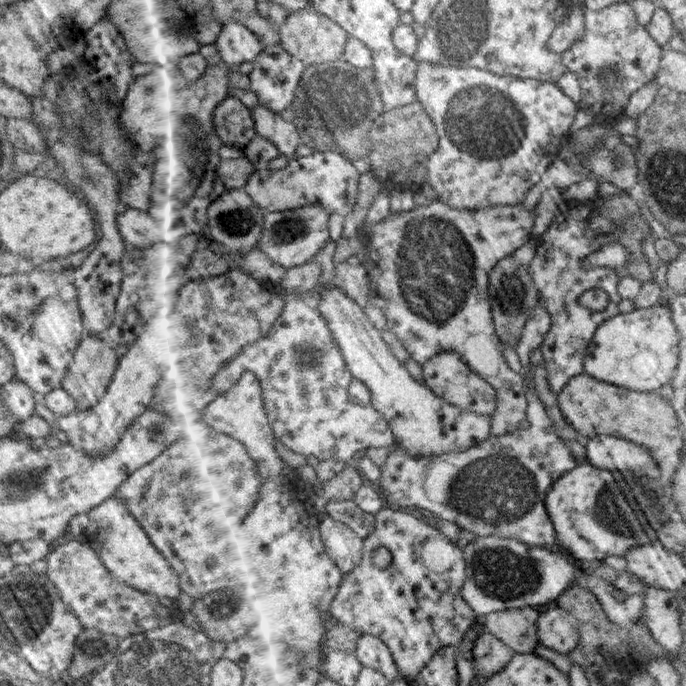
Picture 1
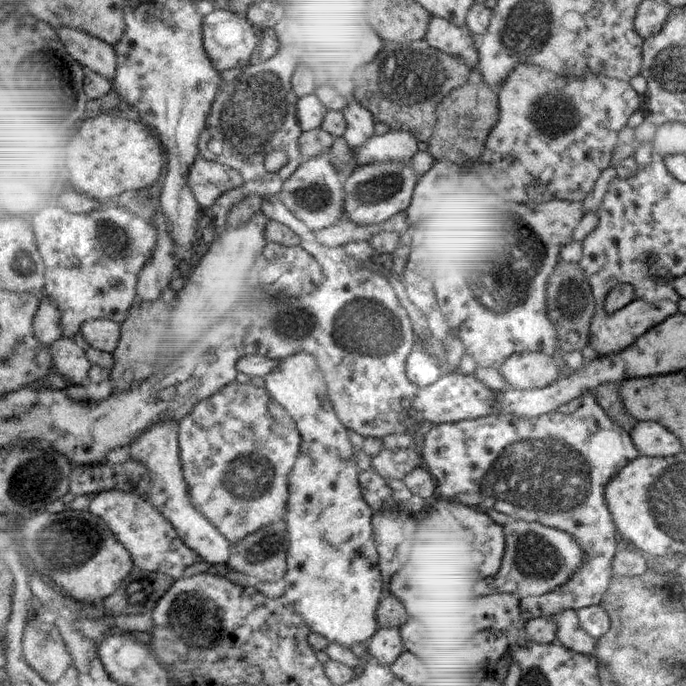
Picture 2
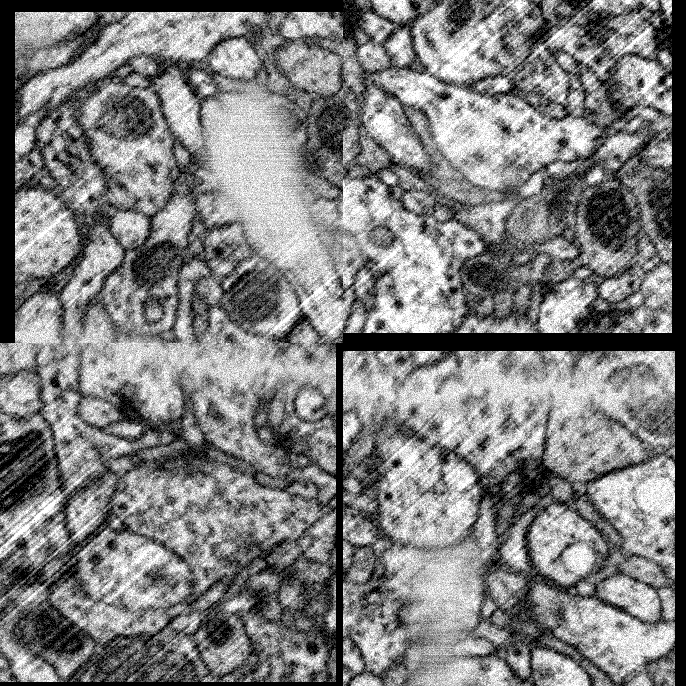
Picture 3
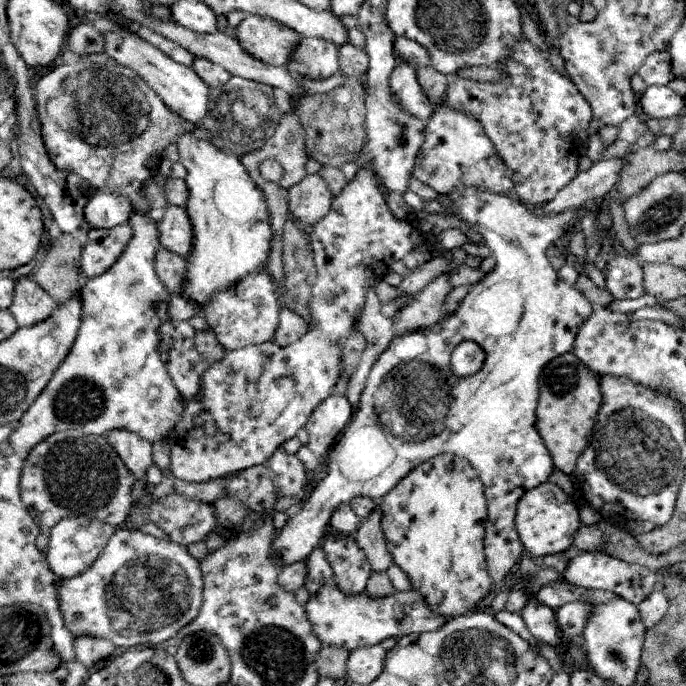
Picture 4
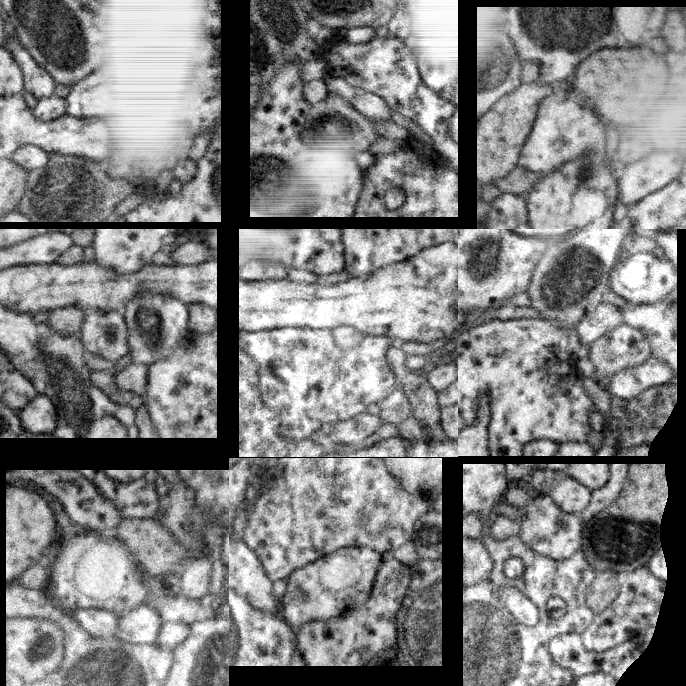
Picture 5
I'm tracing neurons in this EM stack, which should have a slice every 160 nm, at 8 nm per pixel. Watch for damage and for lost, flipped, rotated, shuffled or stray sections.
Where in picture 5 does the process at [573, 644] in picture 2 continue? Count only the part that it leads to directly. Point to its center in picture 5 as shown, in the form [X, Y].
[602, 318]

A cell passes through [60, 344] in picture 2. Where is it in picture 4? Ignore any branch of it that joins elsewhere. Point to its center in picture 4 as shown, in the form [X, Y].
[0, 326]

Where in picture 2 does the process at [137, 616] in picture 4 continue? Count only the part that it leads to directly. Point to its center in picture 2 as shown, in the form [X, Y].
[160, 450]

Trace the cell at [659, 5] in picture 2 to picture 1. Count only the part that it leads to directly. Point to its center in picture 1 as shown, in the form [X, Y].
[565, 36]

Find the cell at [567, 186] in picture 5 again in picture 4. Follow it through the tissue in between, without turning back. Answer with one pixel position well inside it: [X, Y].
[547, 520]

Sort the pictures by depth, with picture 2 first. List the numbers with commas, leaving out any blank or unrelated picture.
2, 1, 5, 3, 4

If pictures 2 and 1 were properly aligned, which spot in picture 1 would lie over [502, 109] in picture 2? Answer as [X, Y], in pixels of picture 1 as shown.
[433, 126]

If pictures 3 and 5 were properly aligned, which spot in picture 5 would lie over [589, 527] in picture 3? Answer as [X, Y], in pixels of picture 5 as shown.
[560, 187]

